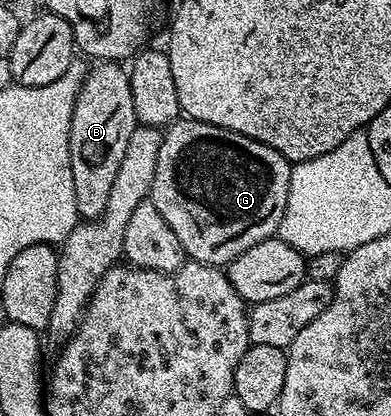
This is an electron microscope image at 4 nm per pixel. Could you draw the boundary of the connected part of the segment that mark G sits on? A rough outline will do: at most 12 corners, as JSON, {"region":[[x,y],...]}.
{"region":[[181,117],[149,198],[192,262],[277,235],[288,159]]}

